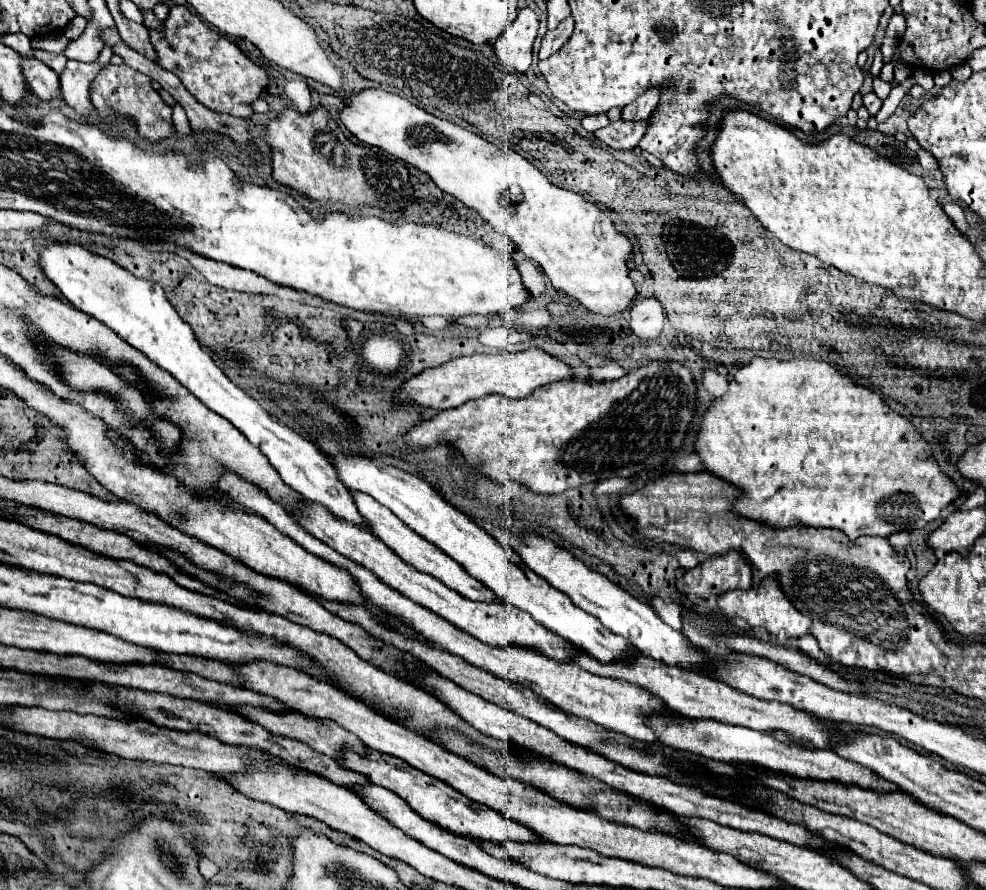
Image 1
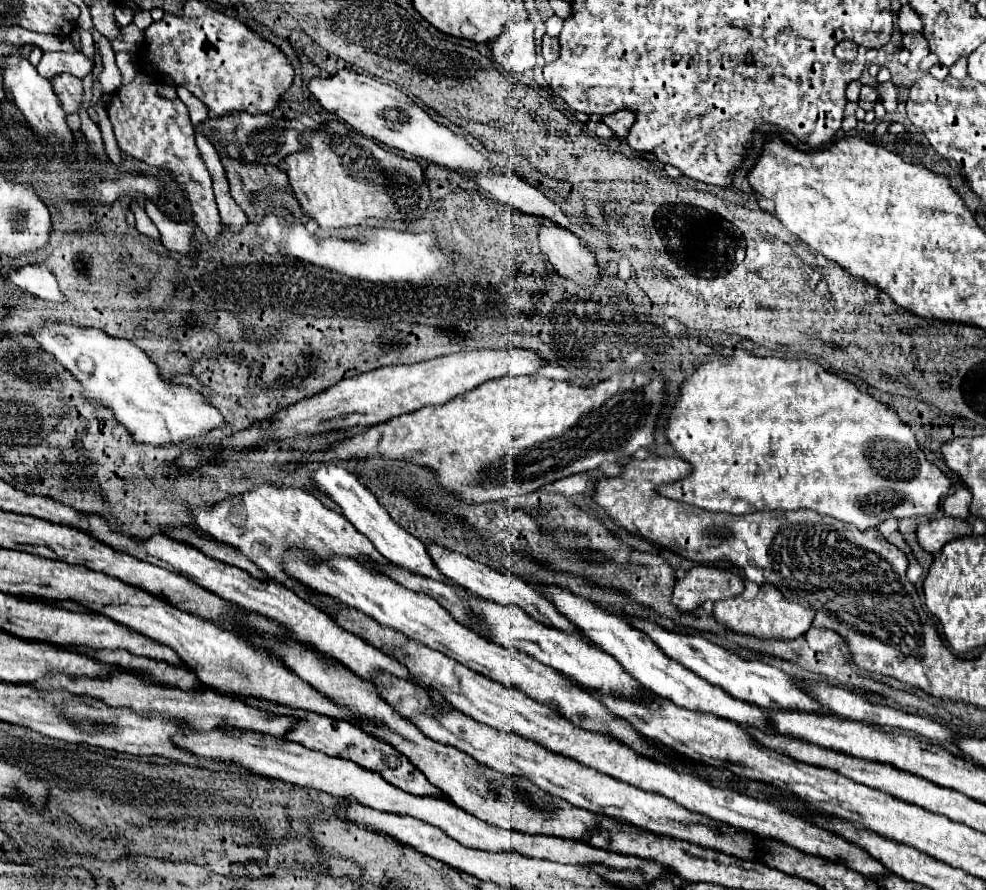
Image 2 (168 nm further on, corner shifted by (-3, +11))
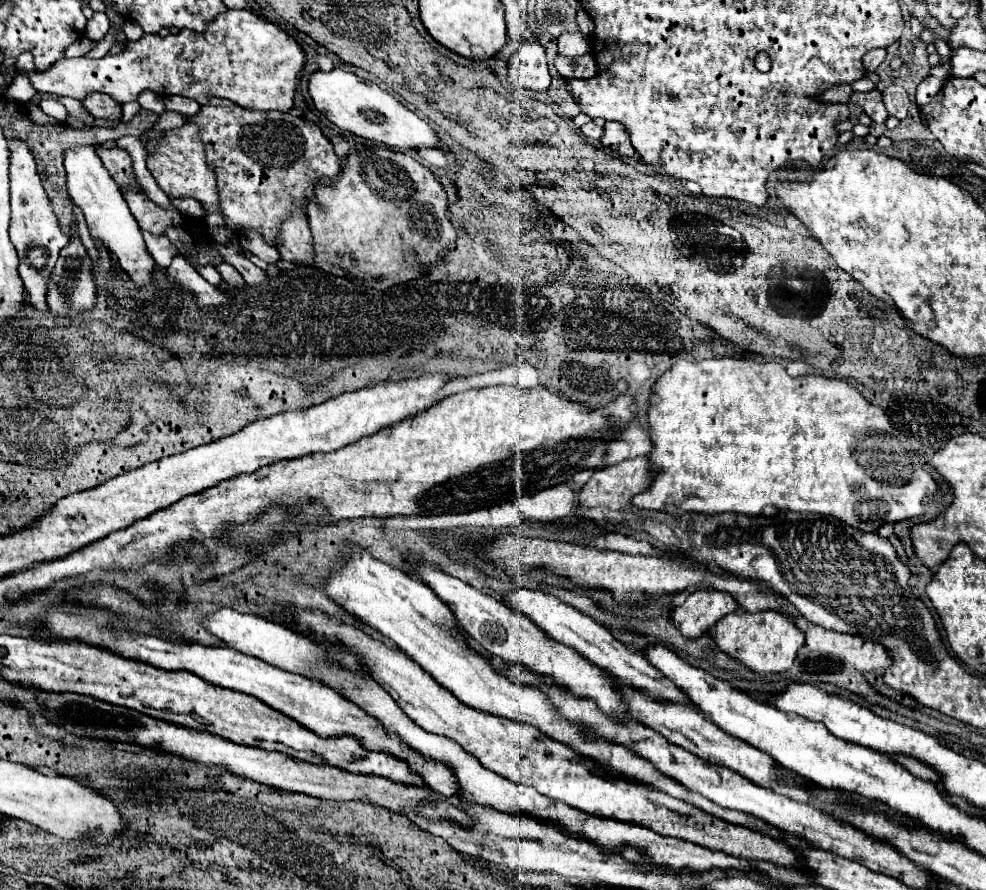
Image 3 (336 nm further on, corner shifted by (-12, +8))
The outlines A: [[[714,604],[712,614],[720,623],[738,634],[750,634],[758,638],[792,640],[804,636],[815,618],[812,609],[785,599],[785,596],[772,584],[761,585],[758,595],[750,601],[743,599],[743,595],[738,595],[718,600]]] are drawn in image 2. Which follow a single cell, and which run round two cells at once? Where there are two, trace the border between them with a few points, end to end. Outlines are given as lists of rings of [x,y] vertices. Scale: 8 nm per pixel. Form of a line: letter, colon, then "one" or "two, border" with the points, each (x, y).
A: one

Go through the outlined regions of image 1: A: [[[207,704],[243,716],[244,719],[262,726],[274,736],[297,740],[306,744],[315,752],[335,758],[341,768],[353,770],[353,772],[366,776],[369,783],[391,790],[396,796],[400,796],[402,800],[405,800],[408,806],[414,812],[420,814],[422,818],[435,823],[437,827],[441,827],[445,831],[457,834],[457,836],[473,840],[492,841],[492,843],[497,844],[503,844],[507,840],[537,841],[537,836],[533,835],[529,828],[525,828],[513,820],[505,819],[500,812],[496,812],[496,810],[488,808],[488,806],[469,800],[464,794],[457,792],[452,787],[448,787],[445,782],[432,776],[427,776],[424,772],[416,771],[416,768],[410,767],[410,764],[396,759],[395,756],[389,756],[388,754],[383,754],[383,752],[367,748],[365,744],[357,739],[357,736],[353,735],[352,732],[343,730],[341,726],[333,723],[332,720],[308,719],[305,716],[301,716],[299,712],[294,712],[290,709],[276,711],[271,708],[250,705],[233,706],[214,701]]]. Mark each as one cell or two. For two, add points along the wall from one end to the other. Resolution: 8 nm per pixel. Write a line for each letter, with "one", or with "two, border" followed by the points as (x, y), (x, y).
A: two, border (367, 748), (361, 754), (352, 747), (346, 747), (334, 757)

